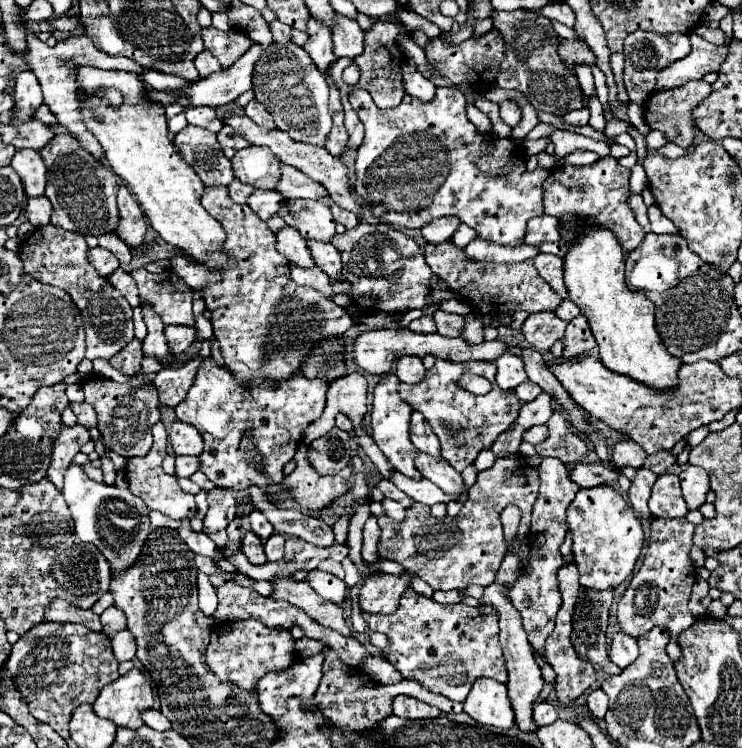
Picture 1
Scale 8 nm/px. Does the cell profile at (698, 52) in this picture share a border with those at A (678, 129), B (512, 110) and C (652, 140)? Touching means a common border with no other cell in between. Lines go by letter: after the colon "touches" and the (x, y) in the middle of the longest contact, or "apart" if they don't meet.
A: touches (679, 85)
B: apart
C: apart

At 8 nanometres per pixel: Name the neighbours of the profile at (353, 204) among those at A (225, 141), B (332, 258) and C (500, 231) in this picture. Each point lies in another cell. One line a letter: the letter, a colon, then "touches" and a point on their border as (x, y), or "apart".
A: touches (237, 132)
B: apart
C: touches (357, 195)

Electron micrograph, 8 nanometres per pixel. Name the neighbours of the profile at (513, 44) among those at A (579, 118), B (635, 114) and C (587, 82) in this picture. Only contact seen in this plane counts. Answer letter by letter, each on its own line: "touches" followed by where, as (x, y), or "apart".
A: touches (572, 110)
B: apart
C: touches (579, 84)

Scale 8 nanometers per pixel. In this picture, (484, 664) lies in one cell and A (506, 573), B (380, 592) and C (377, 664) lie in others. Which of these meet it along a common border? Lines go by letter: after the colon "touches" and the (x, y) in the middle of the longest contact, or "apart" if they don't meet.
A: touches (498, 638)
B: touches (390, 612)
C: touches (395, 667)

